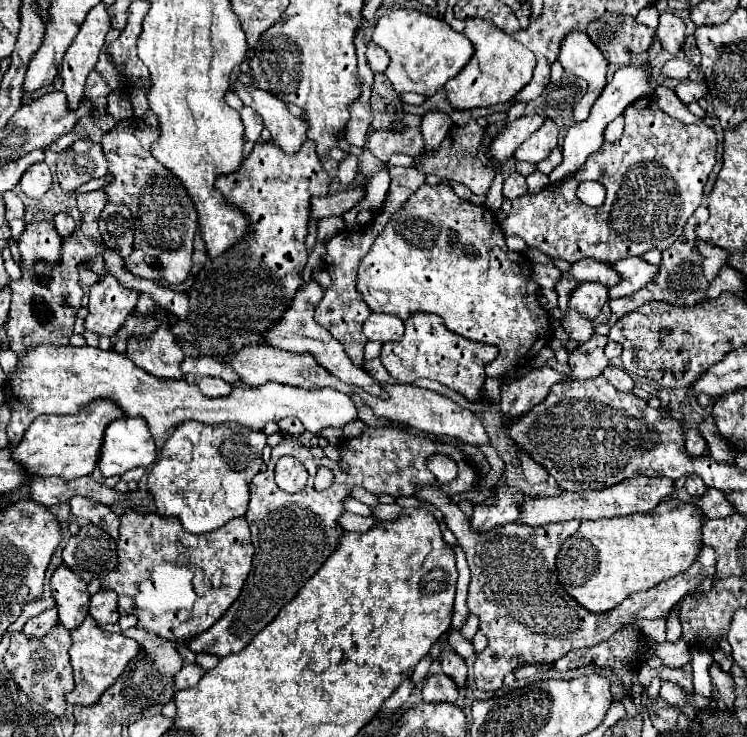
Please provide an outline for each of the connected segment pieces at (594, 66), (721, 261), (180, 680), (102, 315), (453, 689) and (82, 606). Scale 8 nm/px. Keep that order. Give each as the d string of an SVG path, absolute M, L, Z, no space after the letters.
M571 33L563 39L559 61L567 73L583 77L589 83L585 97L573 109L573 123L581 123L589 117L593 101L601 95L607 83L607 61L585 33Z
M697 241L697 247L699 247L699 251L701 251L701 255L703 255L703 261L705 261L703 273L705 273L705 277L707 277L709 281L713 281L713 279L717 277L719 269L727 263L729 253L727 253L725 249L713 247L713 245L705 243L705 241Z
M195 663L185 665L185 667L177 673L177 679L173 681L173 689L175 689L175 691L181 691L181 689L189 689L189 687L197 685L199 679L203 677L203 673L205 673L205 671L203 671L201 667L197 667Z
M113 275L101 277L91 287L89 297L89 313L85 317L85 329L95 331L99 335L111 337L125 323L125 317L135 309L139 299L137 291L131 291L121 285L121 281Z
M431 675L423 685L423 701L429 703L455 703L457 701L457 685L447 675Z
M59 565L51 577L51 595L57 603L59 623L69 631L79 627L89 613L87 583Z

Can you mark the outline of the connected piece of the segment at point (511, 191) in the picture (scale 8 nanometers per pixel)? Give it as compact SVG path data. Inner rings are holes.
M517 171L511 173L511 175L505 179L505 183L503 183L503 197L509 199L509 201L513 201L513 199L517 199L517 197L521 197L521 195L525 195L525 193L527 193L525 177L519 175Z

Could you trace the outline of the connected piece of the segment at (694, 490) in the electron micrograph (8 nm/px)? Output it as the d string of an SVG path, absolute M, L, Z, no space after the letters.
M691 475L687 477L685 489L687 489L687 493L689 493L691 497L699 497L699 495L705 495L705 491L707 491L705 483L701 483L701 479L697 479L697 477L691 477Z

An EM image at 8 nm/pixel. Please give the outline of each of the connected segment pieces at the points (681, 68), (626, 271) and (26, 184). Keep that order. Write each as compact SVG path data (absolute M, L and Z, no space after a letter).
M673 57L673 59L669 59L669 61L665 63L663 75L665 75L665 77L675 77L675 79L687 79L687 77L691 75L691 69L693 69L693 67L691 67L689 61Z
M640 256L621 259L621 263L613 263L611 267L621 275L621 283L617 283L609 289L611 299L633 295L633 291L639 291L657 273L657 265L649 265Z
M33 163L19 181L21 191L27 197L43 197L51 187L51 171L47 163Z

